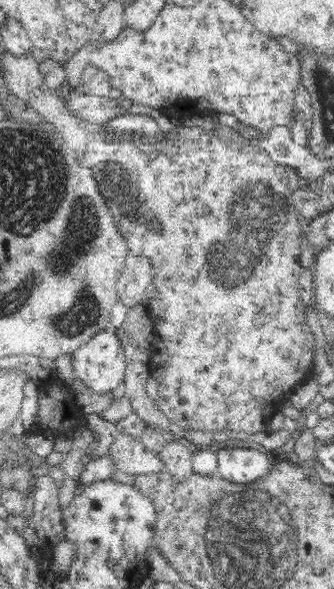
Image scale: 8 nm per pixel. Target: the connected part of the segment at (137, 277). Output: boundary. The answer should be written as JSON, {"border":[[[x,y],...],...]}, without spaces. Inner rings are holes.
{"border":[[[127,255],[117,283],[119,298],[125,303],[137,303],[144,298],[151,283],[151,267],[145,256]]]}

